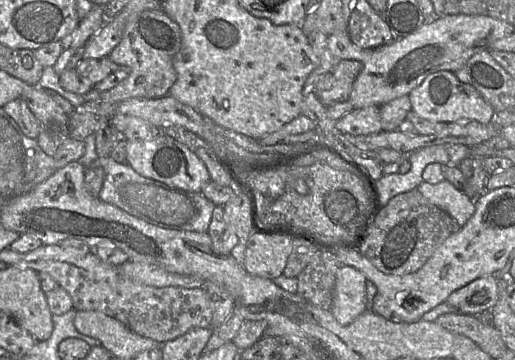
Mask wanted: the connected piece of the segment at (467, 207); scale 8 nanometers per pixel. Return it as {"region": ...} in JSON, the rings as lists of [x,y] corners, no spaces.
{"region":[[[422,182],[417,190],[433,205],[447,212],[463,227],[475,212],[475,200],[457,190],[450,182],[437,184]]]}

